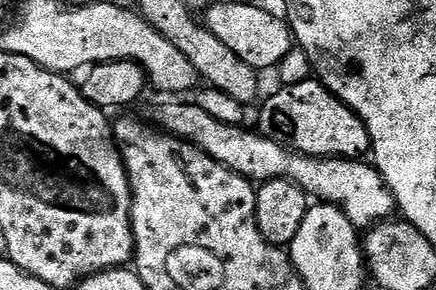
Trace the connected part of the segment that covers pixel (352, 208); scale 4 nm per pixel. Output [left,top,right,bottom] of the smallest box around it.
[151,102,394,229]

